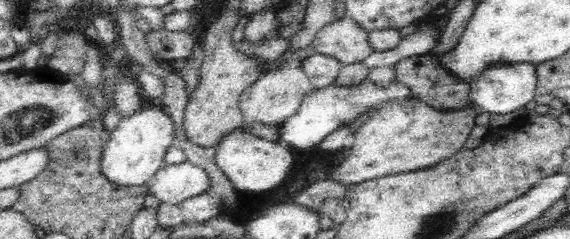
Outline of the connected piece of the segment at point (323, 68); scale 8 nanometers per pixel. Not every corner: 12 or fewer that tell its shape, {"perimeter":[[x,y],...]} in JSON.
{"perimeter":[[313,54],[301,69],[315,90],[332,85],[342,66]]}

